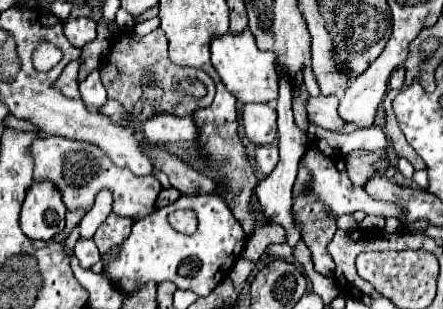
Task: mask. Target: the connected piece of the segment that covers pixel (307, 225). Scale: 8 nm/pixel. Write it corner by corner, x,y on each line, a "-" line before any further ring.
300,195
294,199
293,216
301,230
303,242
311,250
315,270
323,276
333,276
333,258
327,254
327,244
337,231
337,216
327,214
323,203
310,195

